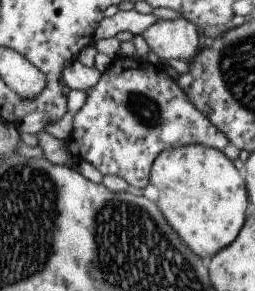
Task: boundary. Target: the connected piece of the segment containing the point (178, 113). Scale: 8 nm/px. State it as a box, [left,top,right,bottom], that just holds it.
[62,57,227,188]

